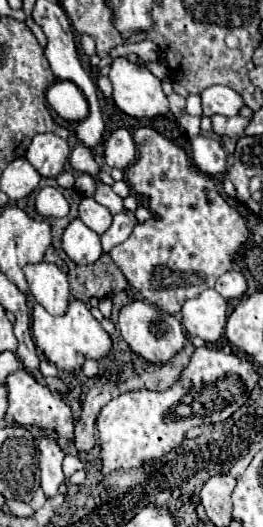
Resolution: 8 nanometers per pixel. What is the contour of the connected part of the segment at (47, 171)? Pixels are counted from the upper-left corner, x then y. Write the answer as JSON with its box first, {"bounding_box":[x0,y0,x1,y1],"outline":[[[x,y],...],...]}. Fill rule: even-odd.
{"bounding_box":[25,132,71,176],"outline":[[[53,132],[37,134],[31,140],[31,146],[25,154],[25,158],[31,162],[31,166],[41,174],[41,176],[57,176],[63,172],[67,160],[69,160],[71,148],[67,140],[59,138]]]}

